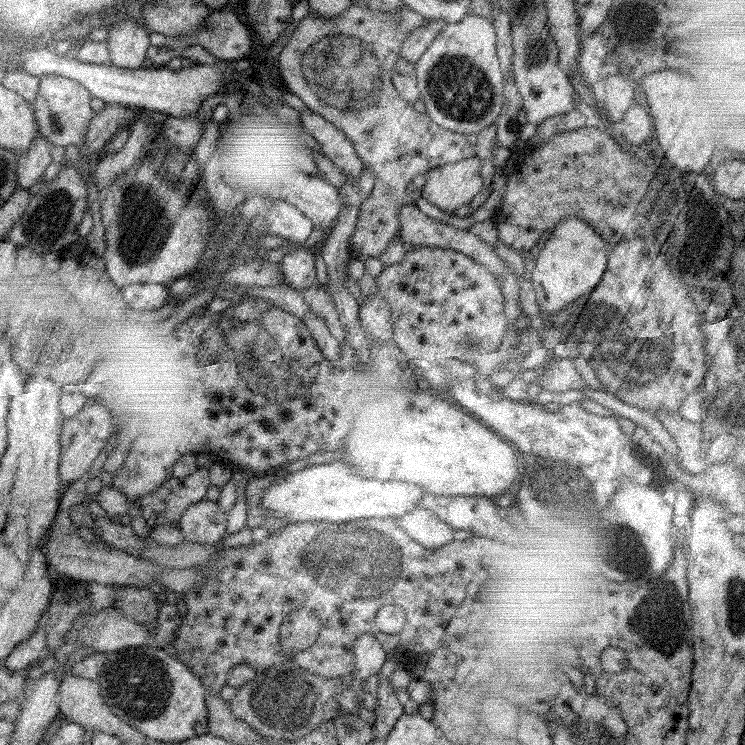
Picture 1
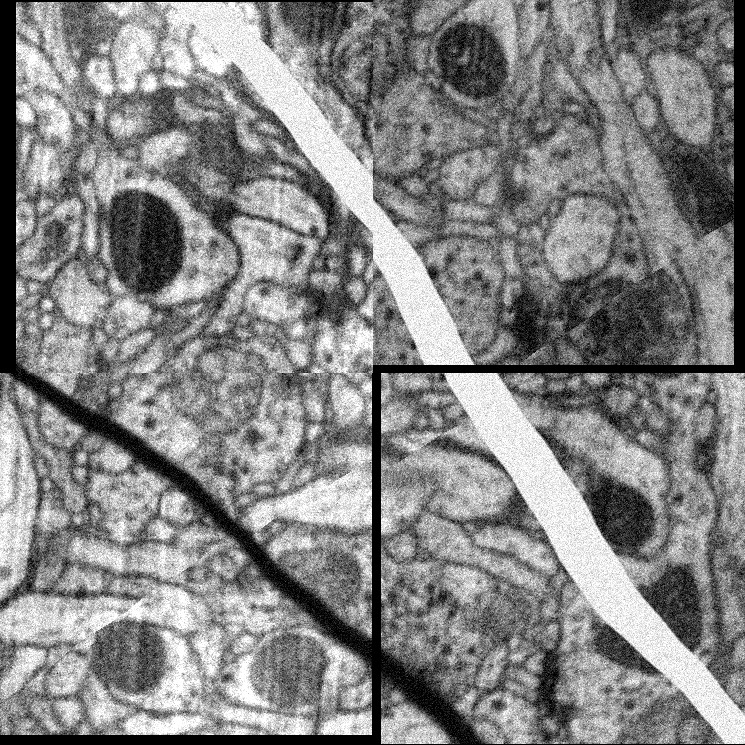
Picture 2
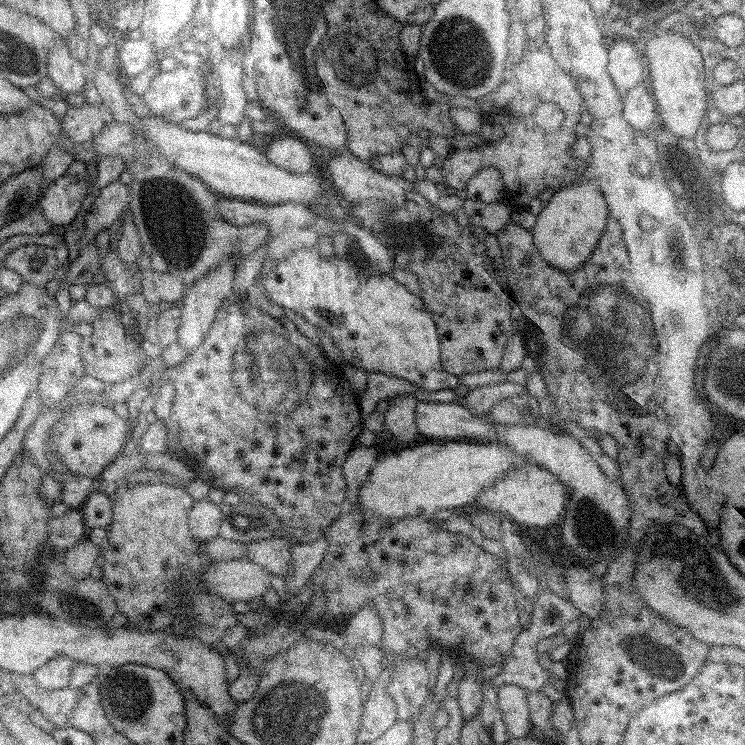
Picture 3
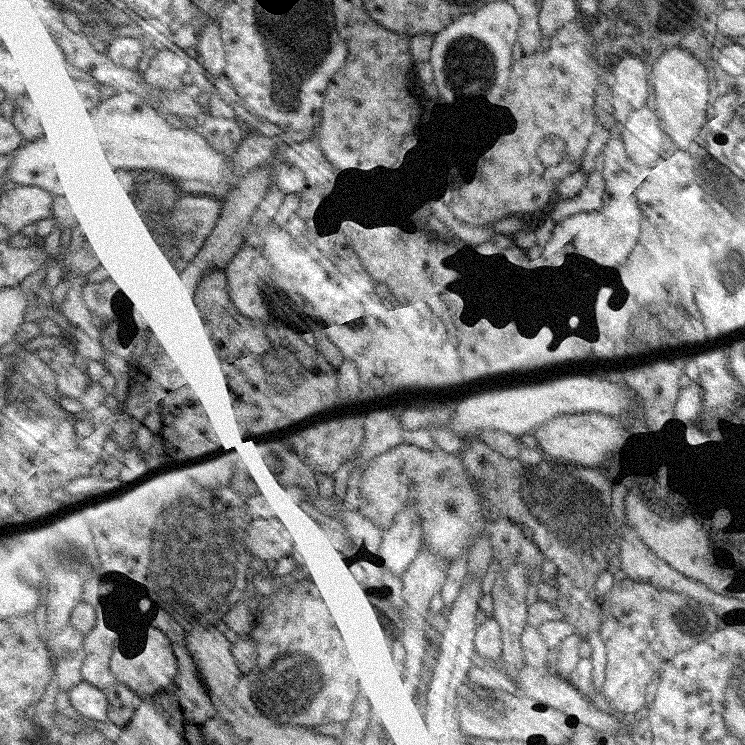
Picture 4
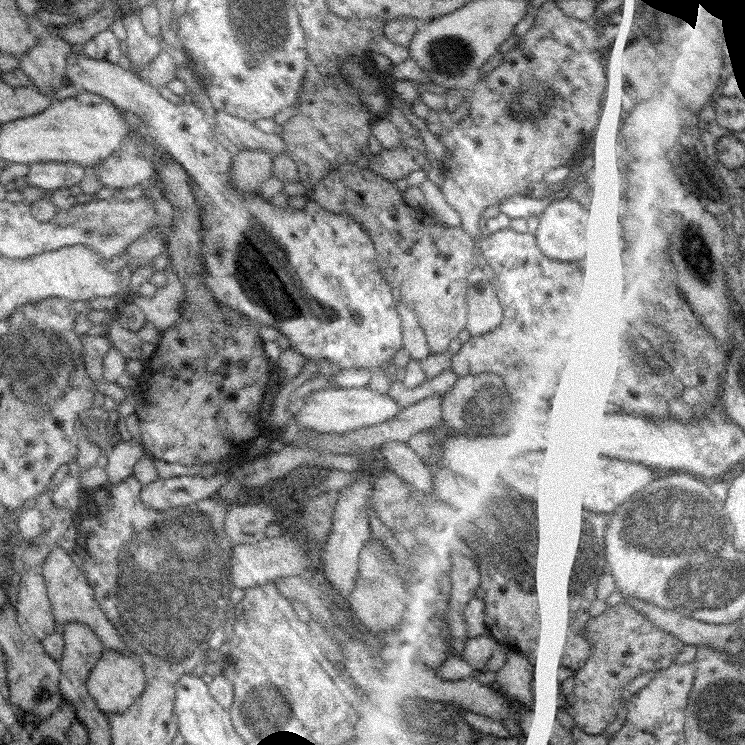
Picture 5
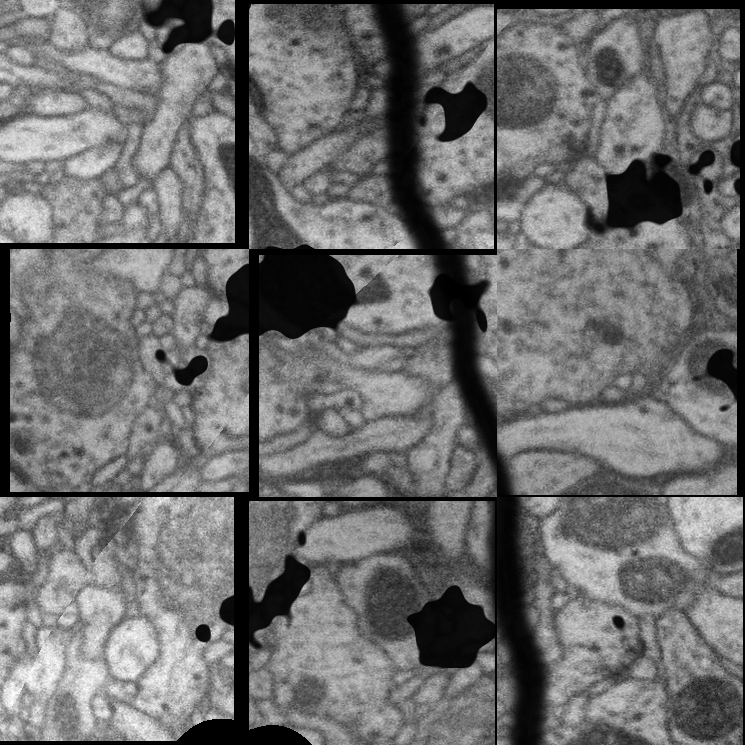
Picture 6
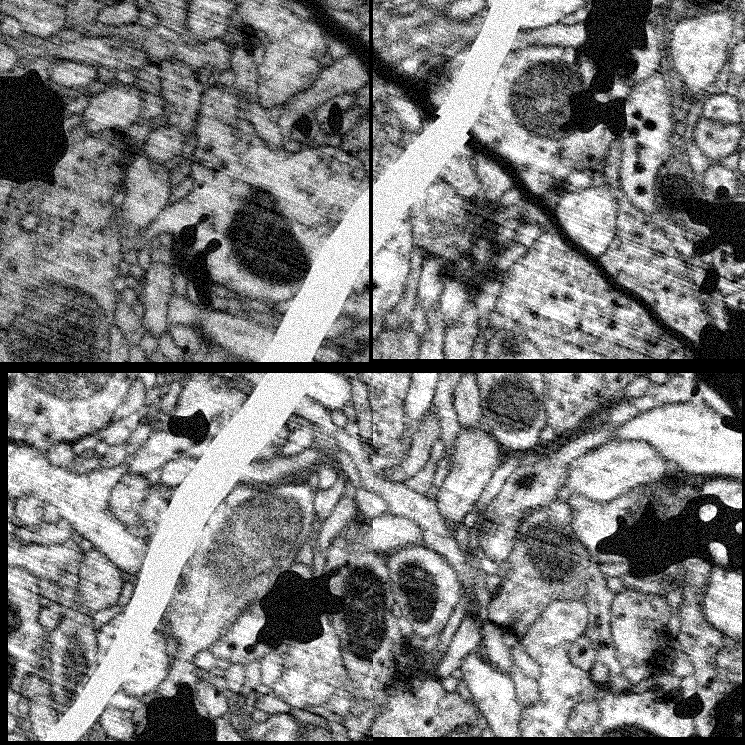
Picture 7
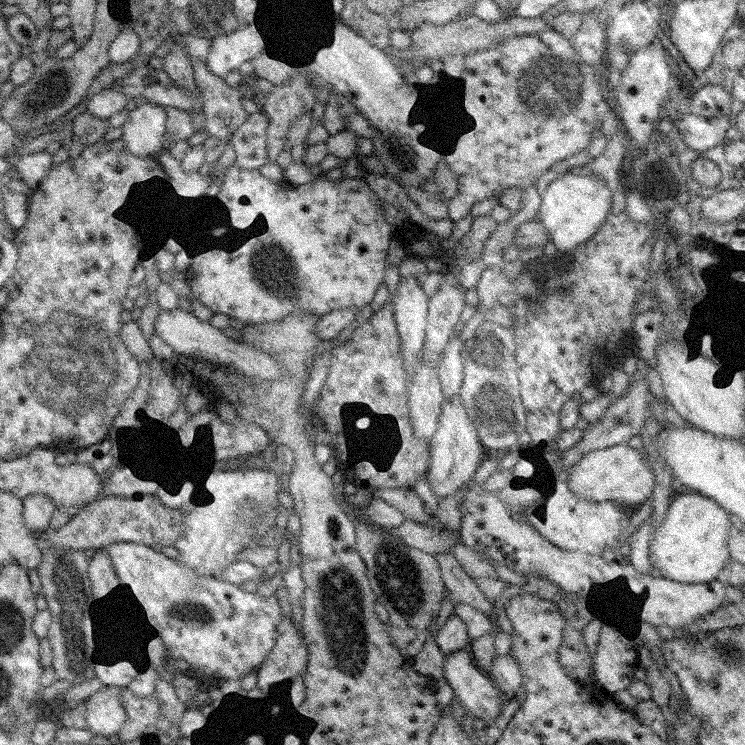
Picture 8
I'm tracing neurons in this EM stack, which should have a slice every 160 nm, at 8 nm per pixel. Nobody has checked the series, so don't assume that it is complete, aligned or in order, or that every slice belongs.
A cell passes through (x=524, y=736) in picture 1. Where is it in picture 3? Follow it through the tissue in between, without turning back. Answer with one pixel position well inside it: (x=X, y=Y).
(x=512, y=701)

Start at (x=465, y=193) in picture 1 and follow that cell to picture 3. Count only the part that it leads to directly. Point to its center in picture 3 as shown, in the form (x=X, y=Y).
(x=528, y=160)

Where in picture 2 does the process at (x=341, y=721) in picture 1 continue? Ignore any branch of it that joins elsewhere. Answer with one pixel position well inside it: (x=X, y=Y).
(x=361, y=695)

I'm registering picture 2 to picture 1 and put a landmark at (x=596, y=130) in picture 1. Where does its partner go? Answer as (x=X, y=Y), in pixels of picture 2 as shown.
(x=607, y=116)

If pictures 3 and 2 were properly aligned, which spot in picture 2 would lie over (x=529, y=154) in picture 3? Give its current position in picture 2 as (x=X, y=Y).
(x=538, y=154)

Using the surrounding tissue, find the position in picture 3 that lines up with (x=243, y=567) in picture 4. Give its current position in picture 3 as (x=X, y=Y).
(x=243, y=605)

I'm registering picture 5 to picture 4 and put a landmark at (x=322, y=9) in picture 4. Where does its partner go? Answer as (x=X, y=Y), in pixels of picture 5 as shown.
(x=286, y=5)

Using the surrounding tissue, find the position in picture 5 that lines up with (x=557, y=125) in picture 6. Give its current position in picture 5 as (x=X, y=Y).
(x=568, y=133)

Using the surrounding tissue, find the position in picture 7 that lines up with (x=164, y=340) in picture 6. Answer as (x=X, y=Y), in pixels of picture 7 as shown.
(x=138, y=311)

